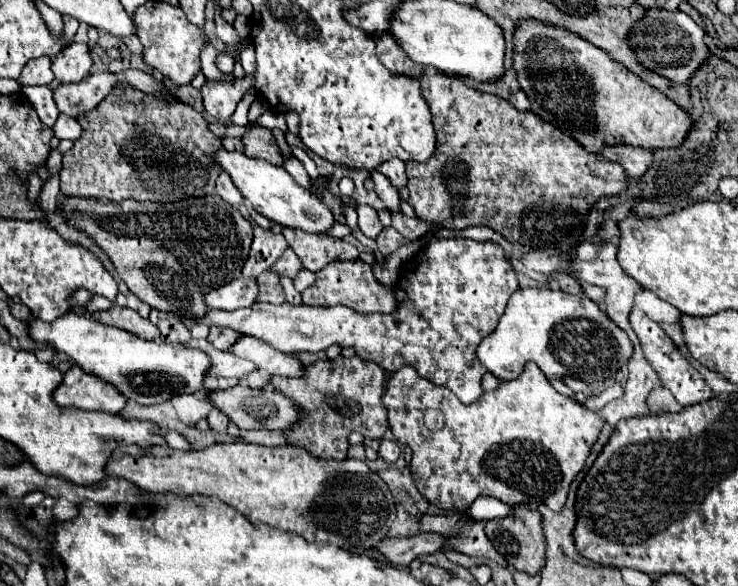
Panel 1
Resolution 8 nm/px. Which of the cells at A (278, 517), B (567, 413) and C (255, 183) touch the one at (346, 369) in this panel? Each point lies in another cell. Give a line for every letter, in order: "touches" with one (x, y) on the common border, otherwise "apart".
A: touches (313, 454)
B: touches (386, 411)
C: apart

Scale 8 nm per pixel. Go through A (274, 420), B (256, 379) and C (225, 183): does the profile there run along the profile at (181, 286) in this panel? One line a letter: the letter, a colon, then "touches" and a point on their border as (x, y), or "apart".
A: apart
B: apart
C: touches (226, 201)

